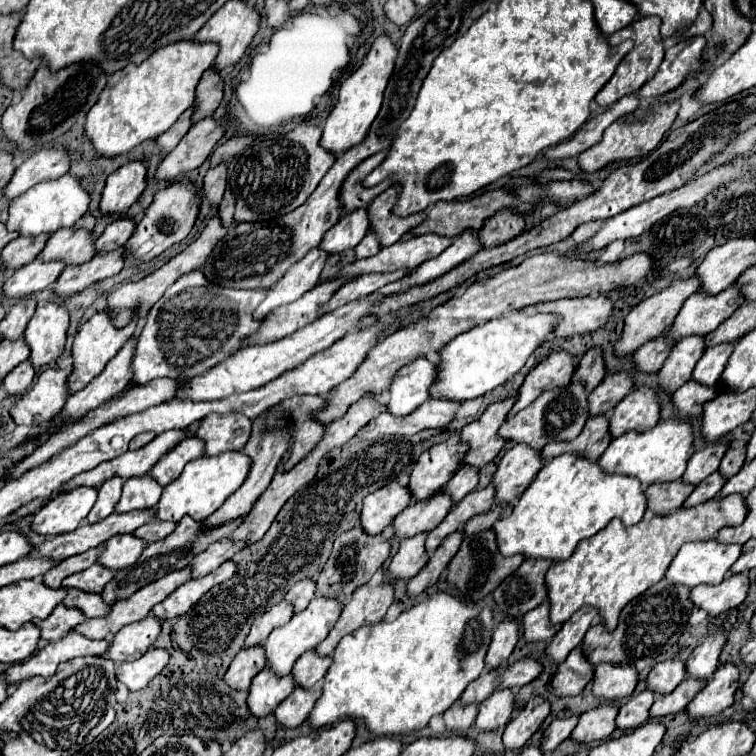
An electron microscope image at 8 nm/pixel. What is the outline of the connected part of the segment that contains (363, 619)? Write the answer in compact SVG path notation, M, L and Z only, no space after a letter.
M392 581L380 583L376 587L360 585L350 597L350 601L346 603L346 607L342 609L342 615L338 623L334 625L334 629L330 631L330 635L316 647L318 655L332 655L338 641L344 635L352 633L354 629L362 625L380 621L392 603L394 603L394 583Z

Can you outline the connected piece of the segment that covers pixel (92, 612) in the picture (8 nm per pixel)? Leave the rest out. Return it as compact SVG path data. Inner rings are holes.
M66 589L66 591L68 593L66 593L62 605L80 609L88 619L92 619L92 617L104 617L104 613L110 611L110 605L106 605L100 595L82 593L80 589Z

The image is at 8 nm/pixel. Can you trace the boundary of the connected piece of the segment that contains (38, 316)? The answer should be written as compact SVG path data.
M62 301L44 303L36 309L24 333L32 349L30 361L34 363L34 367L56 361L62 355L68 323L70 323L70 315Z

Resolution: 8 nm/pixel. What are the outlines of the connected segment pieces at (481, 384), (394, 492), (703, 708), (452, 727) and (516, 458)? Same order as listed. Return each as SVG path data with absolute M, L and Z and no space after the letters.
M514 311L506 317L486 321L484 325L476 325L470 331L460 333L438 351L436 381L430 387L430 397L446 401L468 401L482 397L494 387L506 383L524 367L536 347L552 333L556 321L558 317L554 315L526 315L522 311Z
M398 481L386 483L376 493L370 493L364 499L362 507L362 529L370 535L378 535L384 527L392 523L392 519L410 505L412 493L408 487L400 485Z
M722 663L708 685L690 701L688 713L692 717L714 717L722 709L734 703L734 693L738 689L740 671L734 663Z
M456 701L450 709L446 709L444 713L444 721L446 721L446 729L448 731L458 731L458 733L466 733L470 729L470 725L474 723L478 713L478 705L470 703L470 705L462 705L460 701Z
M514 445L500 461L500 467L492 479L494 487L496 487L496 501L504 501L504 503L510 503L514 499L520 499L524 489L534 481L534 477L538 475L538 471L544 467L544 461L542 461L542 455L538 449L530 449L528 445Z

